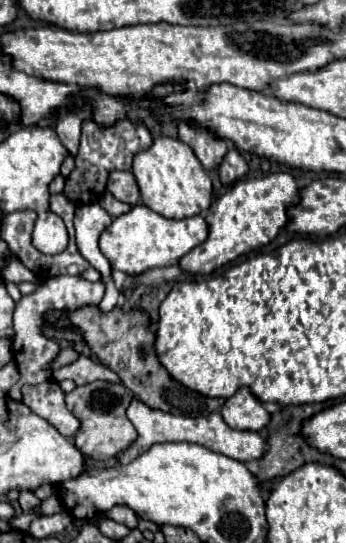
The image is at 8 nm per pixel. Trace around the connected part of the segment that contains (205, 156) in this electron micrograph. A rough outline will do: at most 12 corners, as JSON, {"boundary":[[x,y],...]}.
{"boundary":[[178,123],[178,139],[202,167],[218,169],[228,151],[206,127]]}

